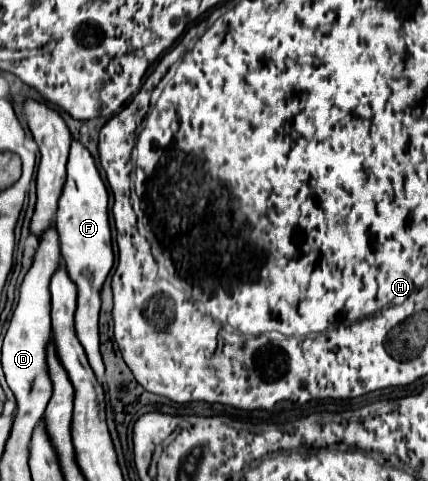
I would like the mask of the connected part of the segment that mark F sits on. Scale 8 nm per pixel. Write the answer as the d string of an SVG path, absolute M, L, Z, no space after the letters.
M71 141L69 161L67 161L67 179L63 185L63 193L59 197L55 227L61 239L61 257L69 277L77 283L77 315L75 315L75 331L83 349L87 351L87 359L95 377L103 381L103 361L99 353L99 333L97 319L101 307L101 287L113 267L113 247L111 247L111 229L107 217L107 187L97 171L93 155L79 143Z

